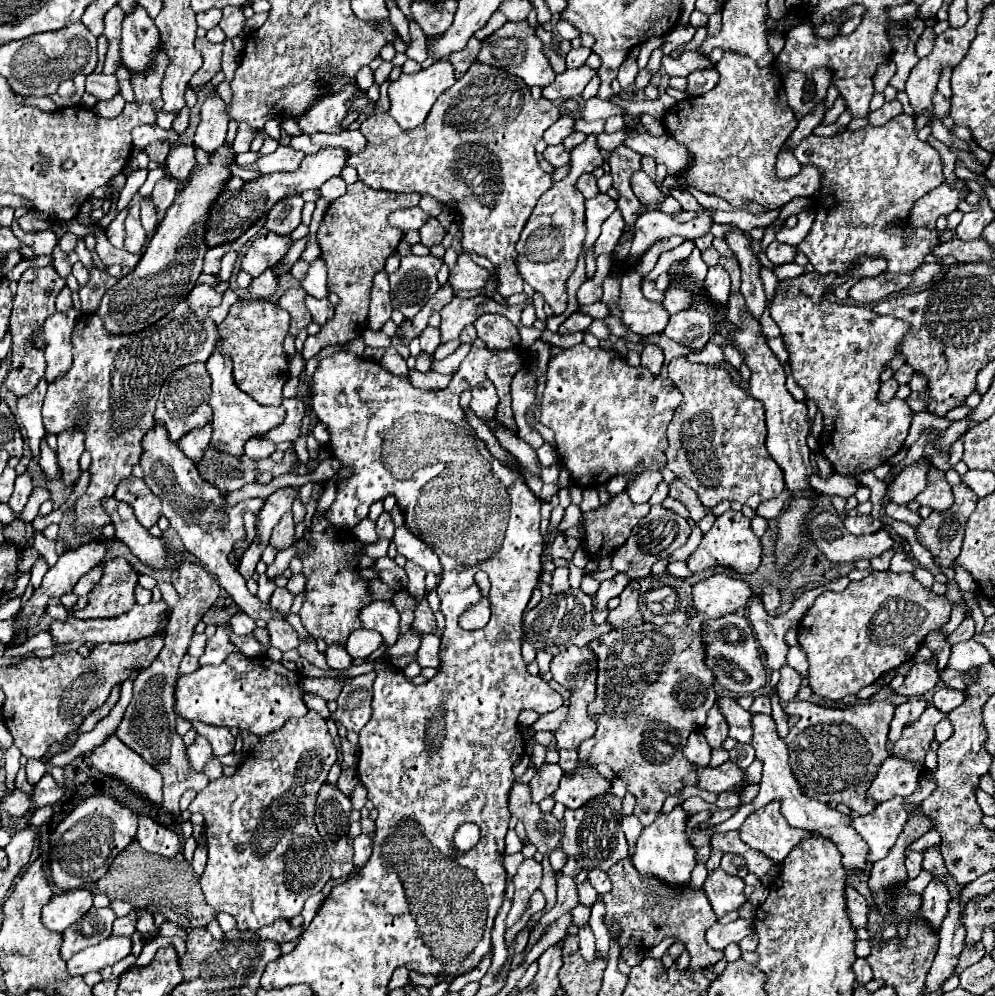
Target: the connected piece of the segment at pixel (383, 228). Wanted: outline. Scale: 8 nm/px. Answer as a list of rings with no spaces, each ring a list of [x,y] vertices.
[[[364,182],[350,184],[346,188],[346,194],[334,200],[324,220],[318,228],[318,242],[322,248],[322,258],[328,264],[328,286],[340,296],[340,302],[336,306],[334,318],[324,324],[320,334],[308,336],[304,342],[302,356],[304,360],[310,360],[316,356],[322,348],[334,346],[334,344],[346,344],[350,340],[356,340],[366,330],[366,316],[368,316],[368,302],[370,302],[370,288],[372,278],[376,272],[384,270],[386,258],[396,252],[402,232],[388,224],[388,216],[398,208],[416,206],[420,200],[420,194],[394,194],[394,192],[376,192],[374,188],[368,188]]]

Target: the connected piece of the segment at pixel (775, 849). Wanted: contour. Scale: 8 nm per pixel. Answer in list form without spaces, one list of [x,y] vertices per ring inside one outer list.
[[[772,800],[772,804],[754,810],[740,826],[740,840],[768,856],[774,864],[780,864],[808,834],[810,832],[788,826],[780,812],[780,800]]]

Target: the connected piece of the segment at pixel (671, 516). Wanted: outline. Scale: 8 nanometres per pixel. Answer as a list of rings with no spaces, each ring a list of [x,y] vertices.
[[[660,504],[652,506],[648,516],[644,516],[644,520],[640,520],[640,524],[632,530],[628,542],[624,542],[614,554],[612,554],[612,568],[618,572],[628,574],[632,580],[640,580],[646,578],[650,574],[650,568],[654,562],[668,558],[674,550],[678,550],[680,546],[686,544],[688,536],[690,536],[690,524],[678,516],[674,510],[666,510]]]

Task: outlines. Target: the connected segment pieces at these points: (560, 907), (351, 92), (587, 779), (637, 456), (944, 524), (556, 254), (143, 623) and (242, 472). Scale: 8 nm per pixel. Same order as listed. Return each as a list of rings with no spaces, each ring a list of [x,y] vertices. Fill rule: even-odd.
[[[560,876],[558,878],[558,898],[556,898],[556,906],[552,910],[548,910],[544,914],[544,918],[540,918],[540,926],[534,928],[528,944],[534,946],[538,942],[538,938],[542,936],[542,930],[554,922],[556,918],[560,918],[562,914],[568,914],[574,906],[578,906],[578,888],[576,888],[576,882],[574,878],[570,876]]]
[[[346,84],[338,94],[328,94],[324,100],[314,102],[308,112],[304,112],[296,122],[306,134],[314,132],[340,132],[340,122],[352,112],[360,110],[362,114],[370,114],[376,104],[368,102],[366,94],[358,92],[356,84]]]
[[[588,766],[566,772],[554,792],[554,800],[566,808],[580,808],[584,802],[604,792],[610,792],[610,782],[602,778],[594,766]]]
[[[576,344],[574,348],[568,348],[562,354],[554,356],[548,364],[546,376],[548,380],[540,422],[554,430],[558,456],[562,464],[570,470],[570,476],[578,488],[600,488],[614,476],[630,474],[632,478],[636,478],[636,474],[644,470],[662,470],[666,466],[666,428],[674,416],[674,410],[682,402],[682,394],[672,384],[672,380],[656,378],[644,366],[634,368],[626,364],[626,360],[616,352],[612,354],[612,350],[588,348],[586,344]]]
[[[964,484],[952,488],[954,504],[948,512],[932,512],[916,530],[918,542],[932,554],[934,562],[942,568],[954,570],[954,558],[960,552],[964,524],[974,512],[978,496]]]
[[[590,134],[578,148],[572,150],[570,174],[564,180],[554,182],[552,188],[540,196],[530,220],[526,222],[526,226],[520,234],[518,244],[516,244],[516,250],[518,250],[516,262],[518,262],[520,276],[536,292],[540,292],[544,296],[544,300],[550,304],[554,315],[560,315],[566,310],[566,302],[568,302],[566,280],[570,278],[570,274],[576,268],[576,262],[578,262],[578,256],[582,252],[584,238],[586,238],[584,196],[580,196],[580,192],[576,192],[576,188],[572,184],[580,178],[580,174],[592,172],[594,168],[602,166],[602,162],[604,160],[600,154],[600,146],[596,142],[596,134]],[[554,218],[572,218],[572,220],[570,220],[568,228],[558,228],[558,226],[554,226]]]
[[[164,600],[150,602],[146,606],[136,604],[130,612],[126,612],[124,616],[116,616],[112,620],[78,620],[74,616],[68,616],[64,622],[62,620],[52,620],[48,632],[52,634],[56,644],[72,642],[72,640],[82,640],[82,642],[90,640],[90,642],[96,642],[96,644],[102,644],[102,642],[114,642],[114,644],[116,642],[134,642],[134,640],[152,636],[158,630],[162,630],[162,626],[166,626],[166,622],[168,622],[168,616],[164,616],[164,612],[170,612],[170,608]]]
[[[210,446],[204,452],[204,460],[196,466],[202,478],[214,484],[224,494],[228,490],[234,492],[240,490],[244,484],[254,482],[256,476],[262,472],[272,472],[274,476],[292,472],[294,468],[300,466],[300,460],[296,452],[284,452],[284,458],[280,462],[274,462],[272,458],[264,458],[264,460],[250,460],[248,456],[234,458]]]

